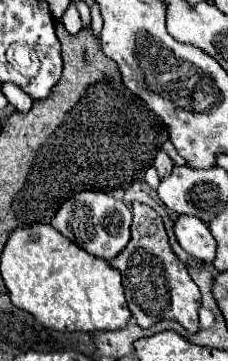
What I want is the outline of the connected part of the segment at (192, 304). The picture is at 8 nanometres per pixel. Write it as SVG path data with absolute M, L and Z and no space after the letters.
M133 202L131 212L131 240L125 250L111 260L111 266L117 268L123 276L125 298L131 314L141 328L149 328L159 320L175 320L189 334L195 334L199 330L197 310L201 306L201 294L197 284L191 280L187 266L173 254L161 216L141 202Z

